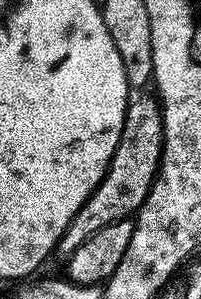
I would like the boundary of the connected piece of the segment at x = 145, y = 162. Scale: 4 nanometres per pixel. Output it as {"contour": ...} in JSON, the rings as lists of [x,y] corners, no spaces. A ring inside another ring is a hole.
{"contour":[[[154,96],[139,97],[136,101],[134,98],[128,104],[121,139],[117,143],[107,173],[93,191],[93,195],[85,199],[81,211],[73,215],[69,227],[59,240],[58,256],[61,255],[60,258],[63,259],[70,257],[71,253],[77,251],[77,247],[81,247],[81,243],[85,243],[85,239],[89,239],[89,235],[97,235],[101,227],[109,227],[118,221],[128,220],[138,213],[159,173],[159,160],[162,154],[163,111],[159,108],[158,100]]]}

